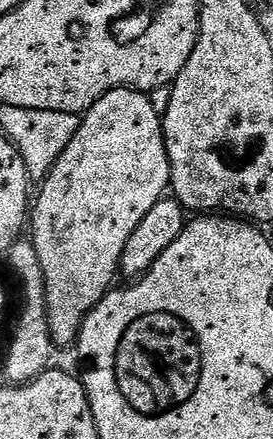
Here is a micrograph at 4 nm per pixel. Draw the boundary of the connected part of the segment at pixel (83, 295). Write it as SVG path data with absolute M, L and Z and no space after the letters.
M125 87L111 89L109 93L98 98L89 107L87 113L83 114L77 134L74 135L66 147L66 151L62 151L58 163L54 163L54 167L44 178L39 186L39 189L41 188L40 194L37 197L35 194L34 204L30 209L30 233L32 229L30 240L38 251L38 263L42 267L42 275L44 276L44 306L48 309L48 326L50 327L53 346L75 346L76 338L80 336L80 328L86 319L86 315L113 288L114 282L112 280L117 280L120 260L122 259L122 247L126 247L126 239L130 239L134 227L138 227L138 223L142 223L142 218L150 212L150 207L154 207L154 203L158 203L161 197L169 192L171 184L172 172L170 171L168 152L164 142L164 122L161 115L154 111L149 94L139 89Z

